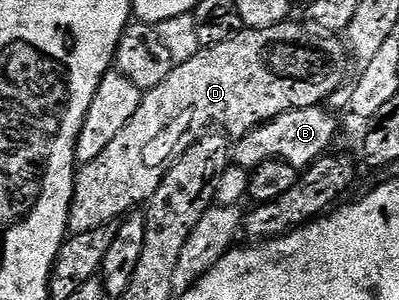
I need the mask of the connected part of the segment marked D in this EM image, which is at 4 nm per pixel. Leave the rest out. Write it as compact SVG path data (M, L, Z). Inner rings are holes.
M289 19L278 23L274 27L262 27L261 29L241 29L230 39L226 39L226 43L218 43L217 45L209 45L201 47L198 52L190 59L173 64L170 75L166 75L166 79L162 79L162 83L158 83L158 87L147 90L141 96L138 111L134 111L134 115L130 119L130 123L126 123L126 127L122 127L122 131L118 131L118 135L114 135L113 142L110 147L106 147L106 151L102 151L102 155L98 155L98 159L94 159L90 163L80 165L76 175L76 186L72 192L72 206L68 212L68 228L73 234L94 231L104 226L111 226L113 223L119 222L125 215L133 212L137 207L143 206L151 201L154 191L158 191L158 187L162 183L162 179L170 171L170 167L179 157L190 148L195 141L199 141L213 127L223 131L229 138L239 139L245 137L251 129L256 129L260 125L264 125L267 121L272 121L278 115L282 115L291 109L301 109L302 107L314 107L321 103L327 102L332 94L337 93L345 84L344 68L347 67L348 61L350 65L350 57L340 46L341 38L331 33L317 31L311 24L303 23L299 25L295 19Z

